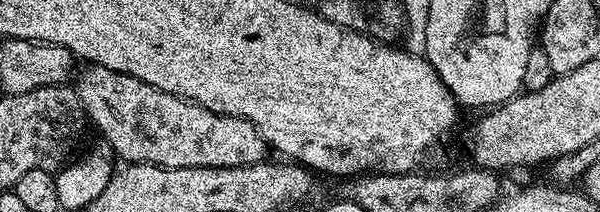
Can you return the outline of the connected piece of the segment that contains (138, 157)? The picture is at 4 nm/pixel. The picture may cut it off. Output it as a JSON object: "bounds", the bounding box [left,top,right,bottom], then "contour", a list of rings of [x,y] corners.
{"bounds":[75,65,267,167],"contour":[[[89,65],[84,68],[86,71],[78,77],[77,83],[75,82],[75,90],[79,101],[81,102],[81,108],[85,110],[88,122],[94,123],[99,130],[105,134],[105,139],[110,143],[112,154],[116,156],[118,160],[124,161],[126,164],[131,163],[154,163],[157,167],[250,167],[253,163],[260,163],[266,158],[265,150],[267,150],[267,144],[261,132],[256,127],[250,125],[246,119],[240,119],[239,117],[231,117],[230,115],[220,115],[215,113],[211,109],[201,107],[198,103],[192,102],[180,95],[172,95],[167,93],[163,89],[155,89],[155,85],[147,85],[147,81],[141,81],[139,77],[134,75],[128,75],[125,72],[116,71],[113,68],[98,67],[96,65]]]}

